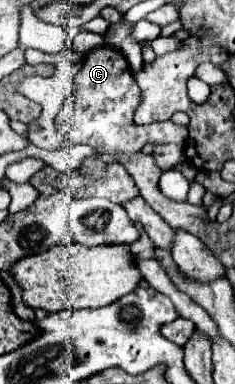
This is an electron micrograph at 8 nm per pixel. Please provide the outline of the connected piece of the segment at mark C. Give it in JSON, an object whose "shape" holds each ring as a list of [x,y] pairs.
{"shape":[[[103,45],[99,49],[93,49],[91,53],[77,53],[77,51],[66,49],[66,62],[58,62],[55,73],[49,79],[53,79],[53,85],[59,91],[63,91],[63,97],[65,97],[63,107],[57,113],[63,123],[55,124],[54,121],[43,121],[42,127],[45,126],[45,123],[55,125],[57,141],[61,143],[61,148],[69,147],[69,145],[89,145],[97,153],[117,155],[117,153],[137,153],[147,143],[177,143],[177,145],[183,145],[187,141],[187,127],[177,127],[171,121],[161,121],[161,123],[143,125],[143,127],[135,125],[133,113],[137,111],[137,105],[141,101],[141,89],[139,89],[137,81],[133,79],[133,73],[129,71],[129,65],[127,65],[125,57],[121,53],[117,53],[115,49],[107,47],[107,45]]]}

